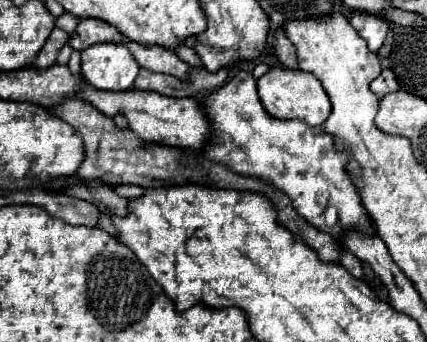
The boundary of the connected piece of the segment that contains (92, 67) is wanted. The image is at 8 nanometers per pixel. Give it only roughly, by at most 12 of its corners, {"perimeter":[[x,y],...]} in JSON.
{"perimeter":[[123,43],[81,51],[91,87],[129,91],[139,65]]}

